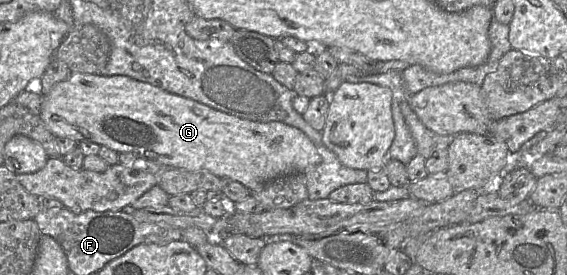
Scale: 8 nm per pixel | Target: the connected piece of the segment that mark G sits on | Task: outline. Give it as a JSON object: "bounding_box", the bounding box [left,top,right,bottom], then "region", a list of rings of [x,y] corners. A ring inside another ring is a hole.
{"bounding_box":[39,73,321,192],"region":[[[70,73],[67,79],[42,96],[39,115],[55,137],[90,141],[117,153],[132,152],[138,157],[176,169],[208,171],[220,178],[238,181],[251,192],[261,190],[277,177],[304,173],[321,162],[316,146],[295,127],[278,121],[261,123],[242,119],[122,75]]]}

